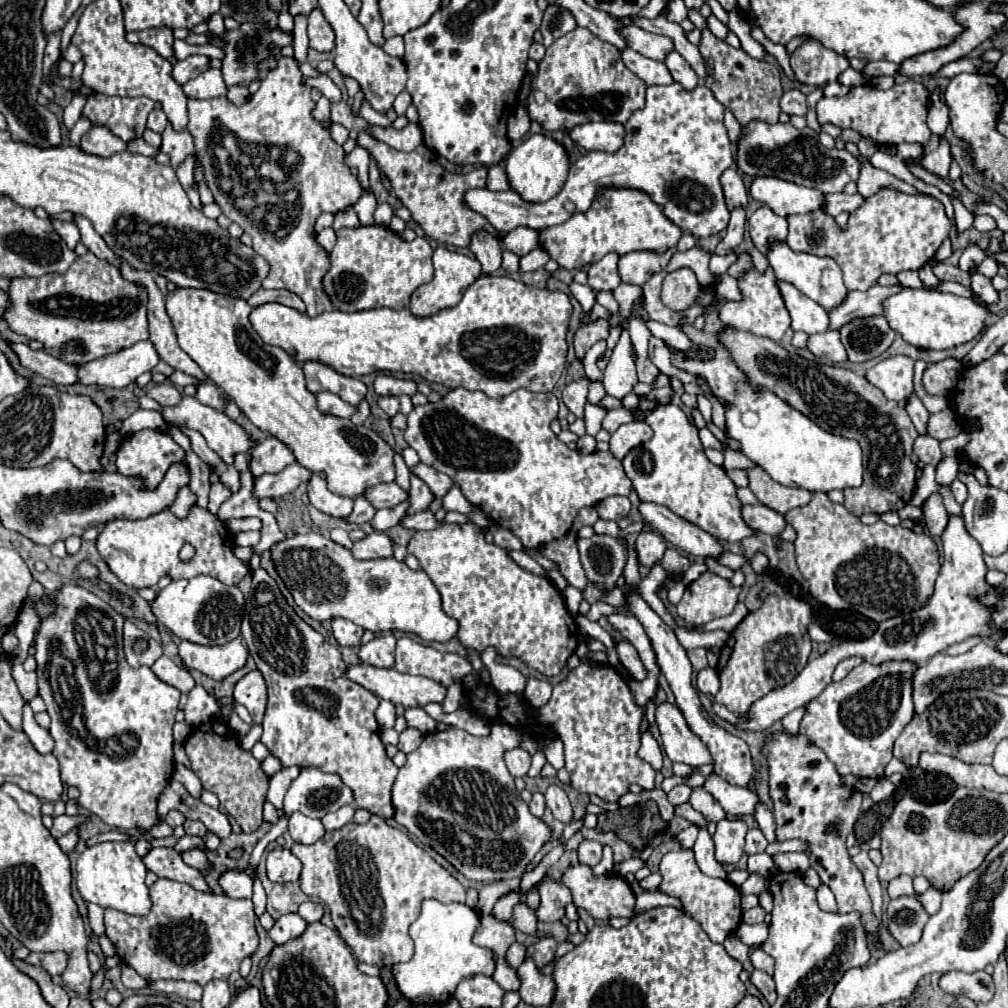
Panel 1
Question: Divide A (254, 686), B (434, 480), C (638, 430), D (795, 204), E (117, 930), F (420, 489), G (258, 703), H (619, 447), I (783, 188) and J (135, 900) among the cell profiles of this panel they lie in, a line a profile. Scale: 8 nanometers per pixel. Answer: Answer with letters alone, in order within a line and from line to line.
A G
B
C H
D I
E
F
J

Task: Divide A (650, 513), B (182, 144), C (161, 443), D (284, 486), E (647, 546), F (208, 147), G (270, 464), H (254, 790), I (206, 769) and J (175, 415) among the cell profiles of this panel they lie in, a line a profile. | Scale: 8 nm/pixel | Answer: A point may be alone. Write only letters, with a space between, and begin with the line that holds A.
A
B
C
D
E
F
G
H I
J

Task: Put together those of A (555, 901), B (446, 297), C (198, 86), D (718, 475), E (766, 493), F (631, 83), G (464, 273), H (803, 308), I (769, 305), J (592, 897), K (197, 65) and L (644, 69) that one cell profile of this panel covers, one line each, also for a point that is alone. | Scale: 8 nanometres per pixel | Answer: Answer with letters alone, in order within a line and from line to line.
A
B G
C
D
E
F
H
I
J
K
L

